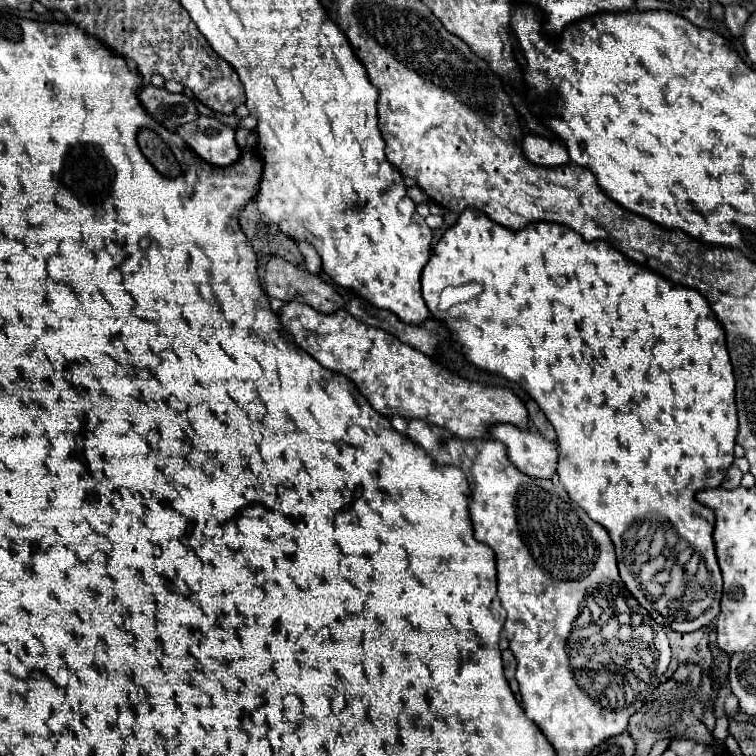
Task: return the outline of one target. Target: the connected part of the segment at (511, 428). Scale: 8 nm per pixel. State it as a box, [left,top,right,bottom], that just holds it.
[491,425,557,479]

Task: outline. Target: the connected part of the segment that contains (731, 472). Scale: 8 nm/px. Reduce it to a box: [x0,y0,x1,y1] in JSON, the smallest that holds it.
[721,465,743,489]

